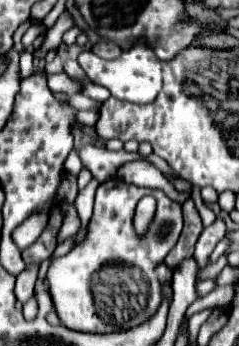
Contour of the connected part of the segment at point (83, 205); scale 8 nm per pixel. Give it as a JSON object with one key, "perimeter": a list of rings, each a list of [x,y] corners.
{"perimeter":[[[92,178],[88,185],[78,192],[75,206],[81,219],[80,228],[85,227],[92,217],[95,192],[99,185],[98,181]]]}

